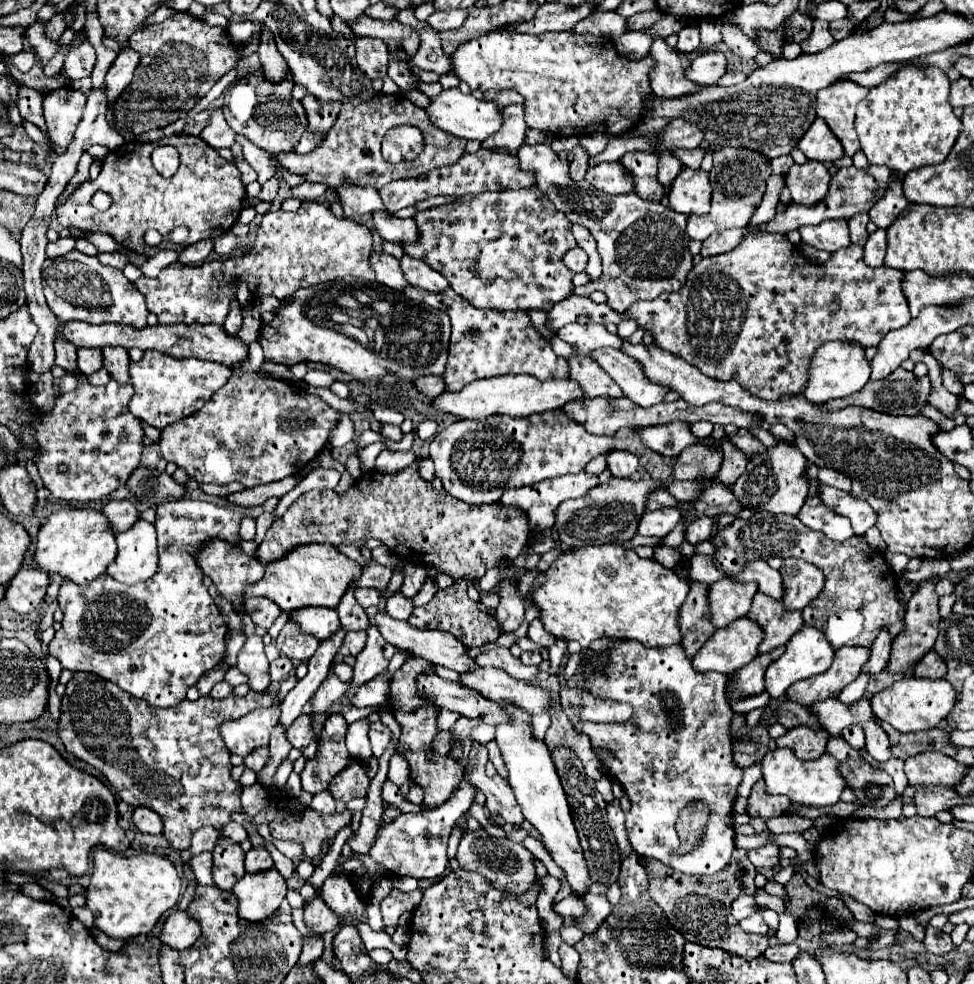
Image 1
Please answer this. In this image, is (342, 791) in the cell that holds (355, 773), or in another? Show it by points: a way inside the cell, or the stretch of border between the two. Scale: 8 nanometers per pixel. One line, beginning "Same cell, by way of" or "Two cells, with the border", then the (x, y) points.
Same cell, by way of (348, 780)

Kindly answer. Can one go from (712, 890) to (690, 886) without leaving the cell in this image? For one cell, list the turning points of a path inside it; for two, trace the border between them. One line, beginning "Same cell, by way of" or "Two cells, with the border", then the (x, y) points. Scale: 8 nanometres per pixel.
Same cell, by way of (701, 889)

